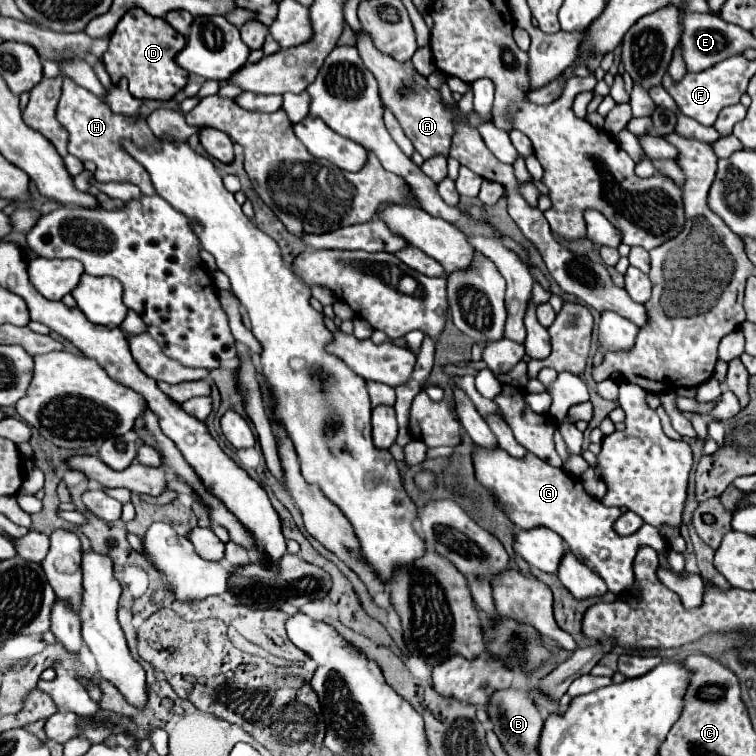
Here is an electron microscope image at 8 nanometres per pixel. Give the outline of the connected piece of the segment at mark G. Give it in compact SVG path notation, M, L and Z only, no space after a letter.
M475 448L473 462L477 480L485 488L495 492L499 506L519 528L531 530L537 526L545 526L557 532L569 544L577 560L589 566L593 572L597 572L605 580L609 592L613 592L615 596L623 596L633 588L635 582L633 560L641 546L651 546L657 554L665 558L669 554L669 542L659 534L657 528L649 524L643 524L639 532L631 536L619 536L613 528L615 520L621 516L619 508L603 506L601 500L591 498L583 490L579 480L563 474L561 468L547 466L533 454L525 456L523 460L517 460L499 448L497 450Z

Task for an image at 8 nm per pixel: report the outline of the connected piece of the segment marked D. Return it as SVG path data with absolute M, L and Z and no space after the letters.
M141 8L129 10L115 32L111 34L109 48L103 54L105 68L111 76L111 82L119 82L121 78L129 80L129 92L139 100L171 100L179 90L185 88L189 72L177 66L175 56L185 48L185 38L177 34L163 18L153 18Z

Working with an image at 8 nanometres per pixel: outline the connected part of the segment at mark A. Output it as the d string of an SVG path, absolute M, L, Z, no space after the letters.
M367 32L363 34L357 34L357 50L367 66L367 70L373 72L375 80L379 82L379 94L381 94L381 100L383 104L395 114L395 118L399 120L405 136L413 142L415 150L425 158L433 158L437 154L449 158L449 146L451 146L451 136L455 132L455 114L451 114L441 98L439 98L439 92L435 88L429 86L429 82L417 74L417 70L413 68L411 62L397 62L393 60L391 56L387 54L381 54Z

